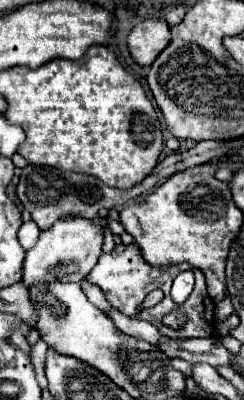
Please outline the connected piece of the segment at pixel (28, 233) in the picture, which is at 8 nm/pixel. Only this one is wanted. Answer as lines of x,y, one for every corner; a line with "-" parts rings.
29,220
29,222
23,222
21,224
21,228
19,228
19,242
21,242
21,246
25,248
25,250
29,250
31,246
35,246
35,242
37,242
37,238
39,238
39,228
37,228
37,224
33,222
33,220

